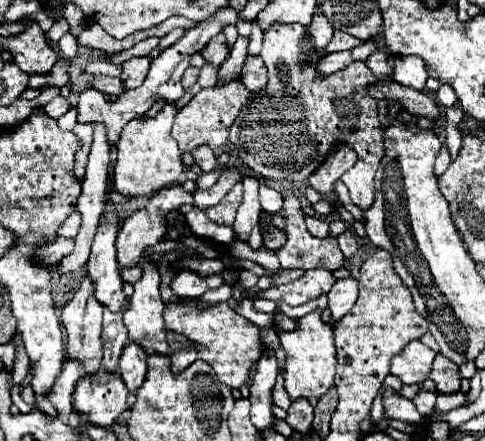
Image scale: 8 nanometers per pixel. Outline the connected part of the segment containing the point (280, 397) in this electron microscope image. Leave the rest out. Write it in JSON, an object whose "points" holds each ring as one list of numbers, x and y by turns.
{"points":[[280,370,273,389,272,399,273,403,287,411,291,405,291,400,284,388,284,375,285,370]]}

